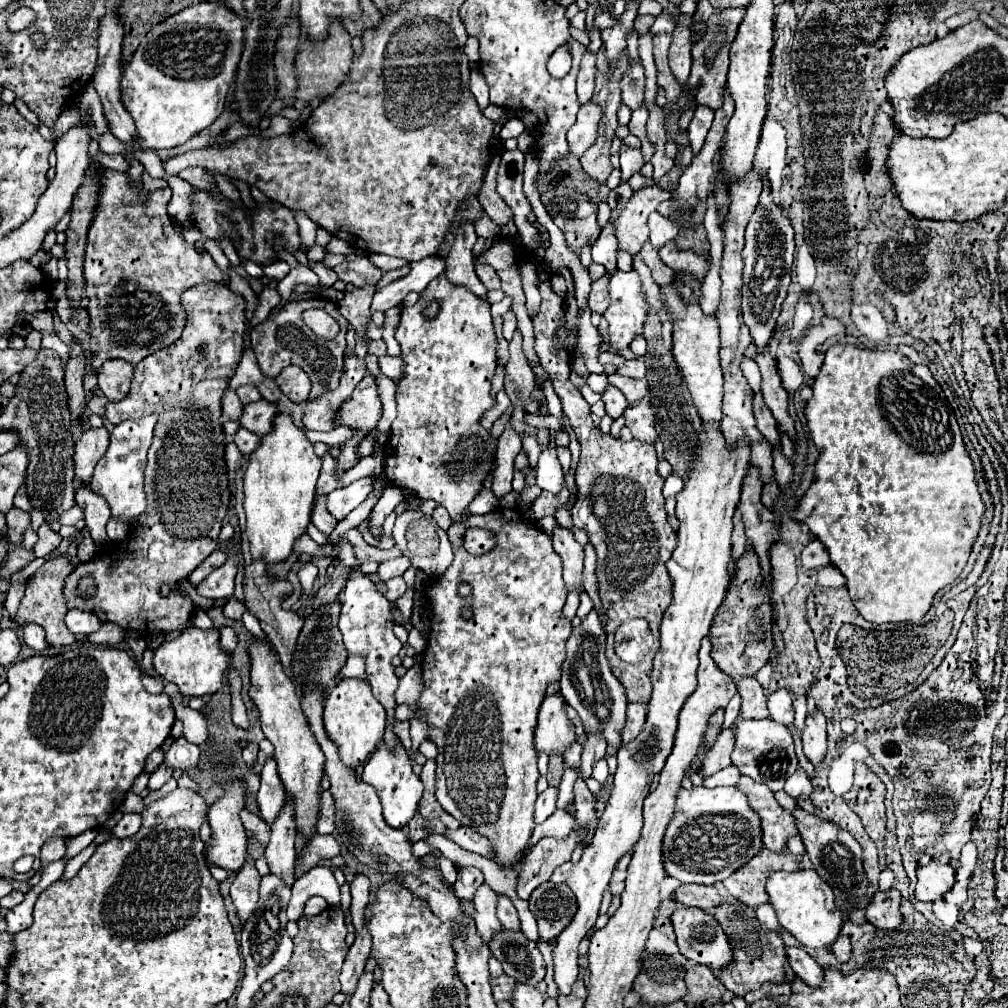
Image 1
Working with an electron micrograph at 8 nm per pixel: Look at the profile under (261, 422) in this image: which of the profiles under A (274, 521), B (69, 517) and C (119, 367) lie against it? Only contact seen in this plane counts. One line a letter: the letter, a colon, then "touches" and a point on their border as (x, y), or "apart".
A: touches (271, 425)
B: apart
C: apart

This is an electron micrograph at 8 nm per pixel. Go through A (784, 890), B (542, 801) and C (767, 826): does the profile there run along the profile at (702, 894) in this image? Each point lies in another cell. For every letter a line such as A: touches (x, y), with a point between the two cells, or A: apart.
A: apart
B: apart
C: apart

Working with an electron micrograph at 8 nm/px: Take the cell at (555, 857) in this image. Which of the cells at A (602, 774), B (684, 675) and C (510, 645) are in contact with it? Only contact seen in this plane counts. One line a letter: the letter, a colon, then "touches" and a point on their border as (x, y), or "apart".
A: apart
B: touches (558, 866)
C: touches (521, 859)

